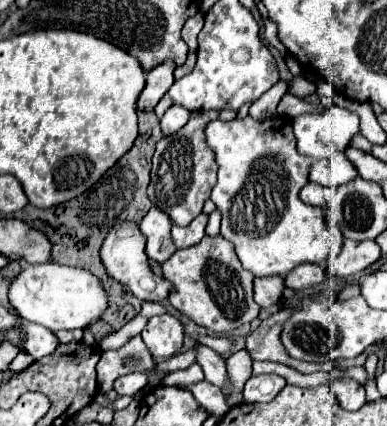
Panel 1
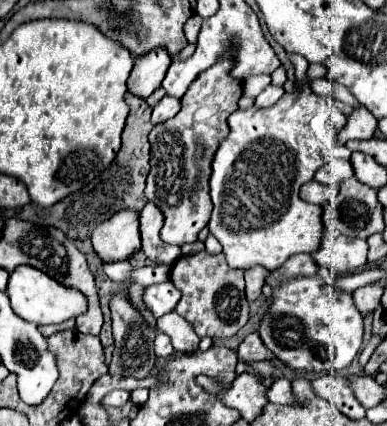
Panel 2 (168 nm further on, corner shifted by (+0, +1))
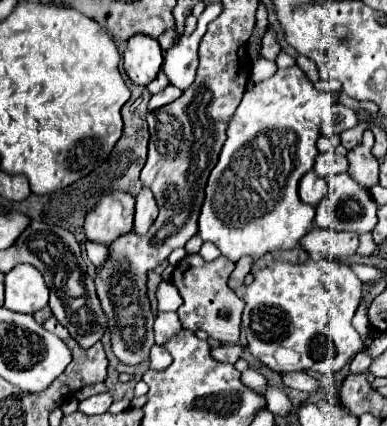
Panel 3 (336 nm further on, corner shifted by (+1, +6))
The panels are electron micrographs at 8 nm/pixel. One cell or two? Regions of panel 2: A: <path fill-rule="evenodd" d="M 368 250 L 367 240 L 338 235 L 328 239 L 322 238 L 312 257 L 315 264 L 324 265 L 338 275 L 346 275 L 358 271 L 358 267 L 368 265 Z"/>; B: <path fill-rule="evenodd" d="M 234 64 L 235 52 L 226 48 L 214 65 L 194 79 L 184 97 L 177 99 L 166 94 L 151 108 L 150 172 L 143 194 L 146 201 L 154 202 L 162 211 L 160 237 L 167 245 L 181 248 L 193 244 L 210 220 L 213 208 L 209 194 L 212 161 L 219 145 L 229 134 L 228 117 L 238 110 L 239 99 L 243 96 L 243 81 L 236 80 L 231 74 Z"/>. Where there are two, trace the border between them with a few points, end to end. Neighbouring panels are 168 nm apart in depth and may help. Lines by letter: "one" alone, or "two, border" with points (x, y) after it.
A: one
B: two, border (181, 99), (180, 107), (175, 114), (153, 125)

